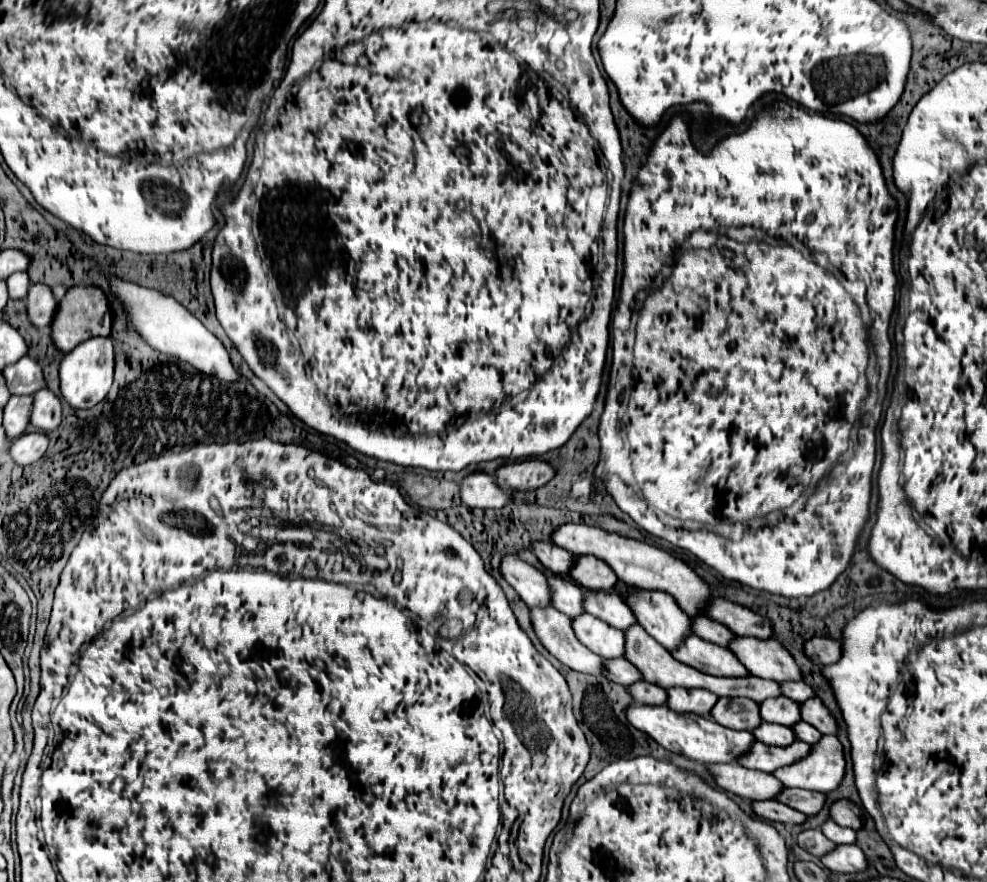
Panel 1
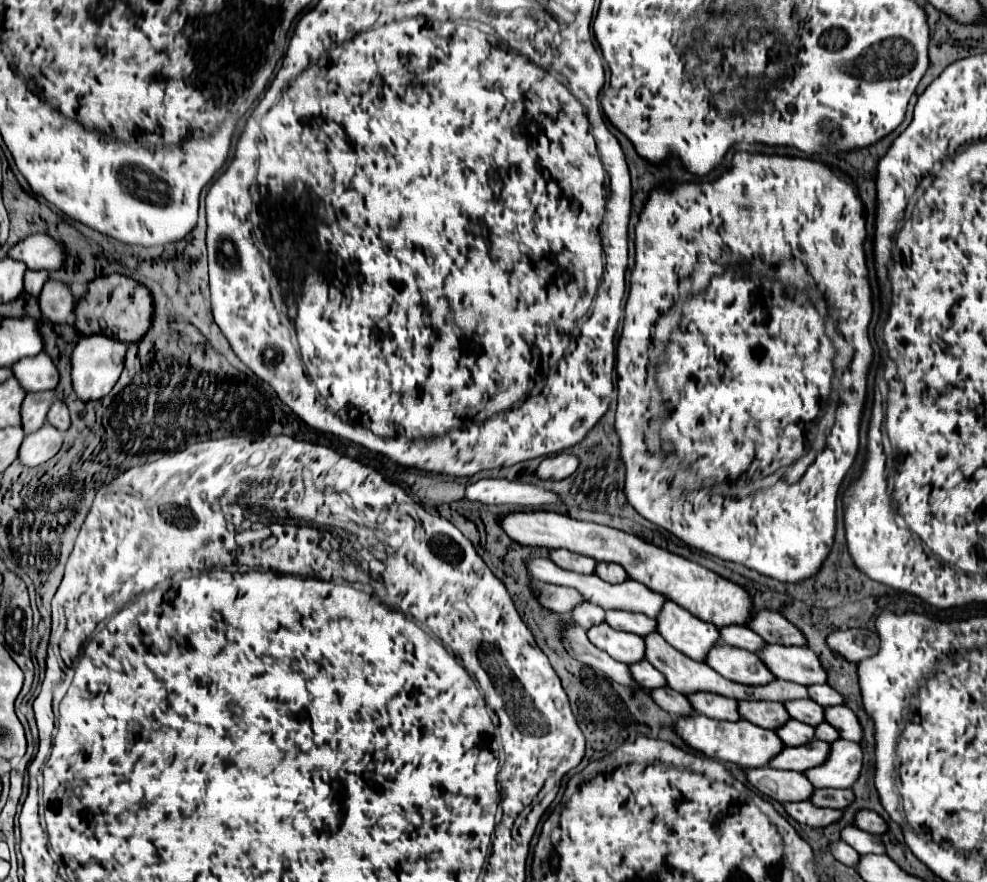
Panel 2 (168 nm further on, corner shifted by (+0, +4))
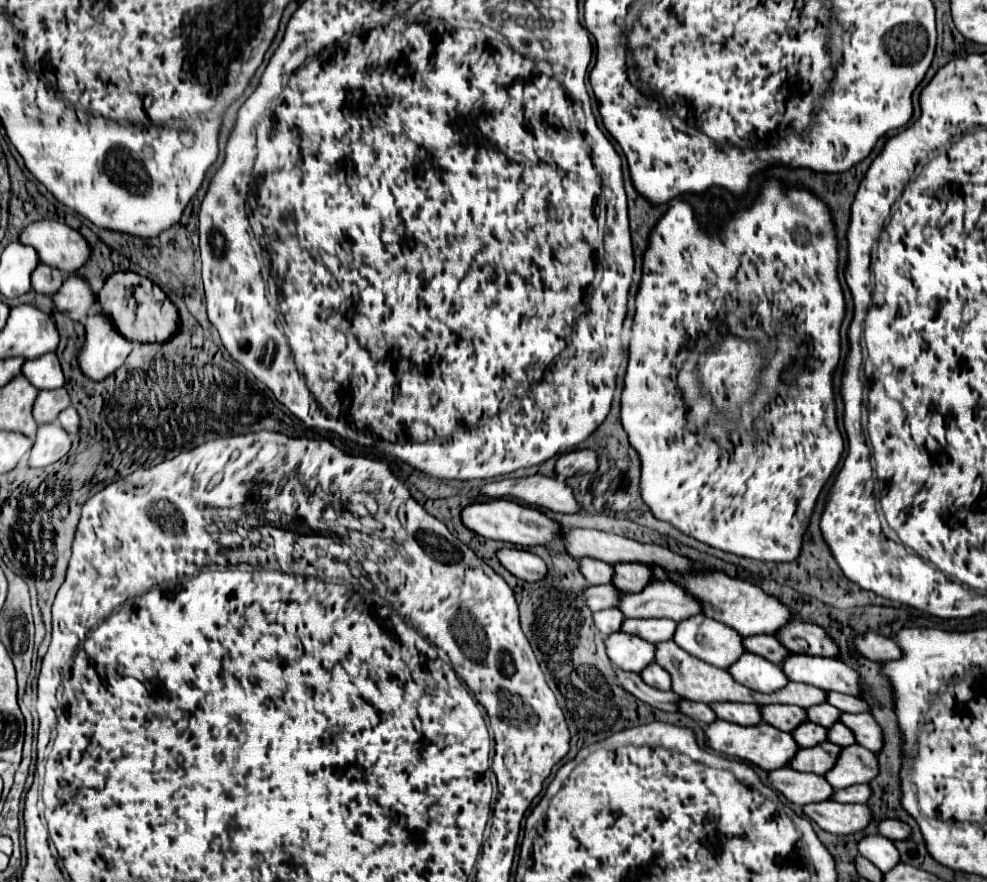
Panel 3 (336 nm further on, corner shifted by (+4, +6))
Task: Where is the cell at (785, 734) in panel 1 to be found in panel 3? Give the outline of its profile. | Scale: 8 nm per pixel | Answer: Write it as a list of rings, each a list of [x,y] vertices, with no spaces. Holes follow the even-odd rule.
[[[802,723],[798,729],[792,731],[792,737],[796,739],[796,743],[800,747],[814,747],[818,743],[824,743],[828,739],[828,729],[822,727],[822,725],[816,725],[816,723]]]

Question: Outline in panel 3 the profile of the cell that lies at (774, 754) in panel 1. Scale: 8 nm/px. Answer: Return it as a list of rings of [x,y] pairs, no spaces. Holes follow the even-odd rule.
[[[824,741],[816,747],[800,749],[794,755],[794,759],[790,761],[790,767],[796,771],[810,771],[816,775],[826,775],[832,769],[832,765],[836,763],[840,751],[842,751],[842,747],[838,747],[830,741]]]

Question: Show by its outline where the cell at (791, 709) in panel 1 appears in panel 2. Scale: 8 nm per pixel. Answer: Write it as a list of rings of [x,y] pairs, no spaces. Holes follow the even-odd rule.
[[[794,699],[794,701],[786,701],[784,703],[786,711],[790,711],[790,717],[808,725],[818,725],[824,721],[824,713],[822,707],[818,703],[814,703],[812,699]]]

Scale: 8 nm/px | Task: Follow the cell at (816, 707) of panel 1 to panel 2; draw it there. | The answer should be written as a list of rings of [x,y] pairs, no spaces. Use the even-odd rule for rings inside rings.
[[[846,705],[826,707],[826,721],[840,733],[842,739],[856,741],[856,743],[862,739],[862,727],[854,711],[850,711]]]

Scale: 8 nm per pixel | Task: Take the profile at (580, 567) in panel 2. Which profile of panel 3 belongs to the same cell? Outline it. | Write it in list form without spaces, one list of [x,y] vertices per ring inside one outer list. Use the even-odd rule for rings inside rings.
[[[584,557],[578,561],[580,563],[580,571],[584,573],[586,581],[590,585],[606,585],[612,581],[614,577],[614,567],[602,563],[602,561],[596,561],[596,559],[590,559],[590,557]]]

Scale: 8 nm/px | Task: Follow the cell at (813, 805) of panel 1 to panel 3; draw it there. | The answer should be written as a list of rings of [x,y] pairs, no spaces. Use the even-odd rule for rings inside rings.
[[[864,783],[864,785],[852,785],[846,789],[838,789],[832,799],[838,803],[866,803],[870,797],[872,797],[872,789],[868,783]]]

